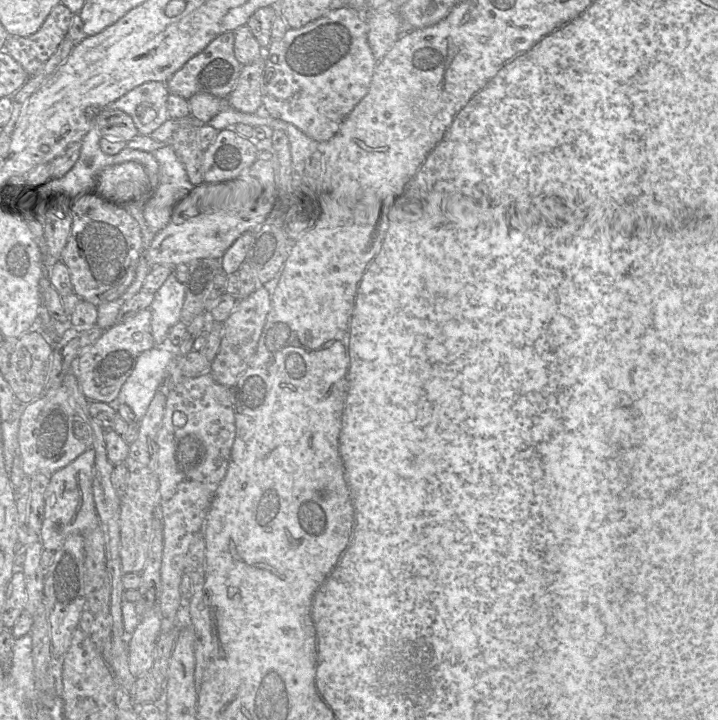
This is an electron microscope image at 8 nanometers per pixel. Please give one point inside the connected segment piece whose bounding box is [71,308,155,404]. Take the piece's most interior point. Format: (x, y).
(102, 369)

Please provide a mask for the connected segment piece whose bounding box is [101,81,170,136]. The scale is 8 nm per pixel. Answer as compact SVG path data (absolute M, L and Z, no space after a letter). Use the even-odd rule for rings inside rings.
M146 82L101 109L123 111L132 118L139 135L149 136L170 119L167 111L169 95L166 83ZM146 108L153 109L156 112L156 117L151 122L143 124L139 117Z

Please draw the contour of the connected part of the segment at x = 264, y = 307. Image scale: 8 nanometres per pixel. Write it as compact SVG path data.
M261 285L247 298L238 300L234 310L223 322L224 336L220 349L209 369L213 378L221 385L234 388L241 375L247 369L256 352L267 314L270 311L270 304L271 286Z

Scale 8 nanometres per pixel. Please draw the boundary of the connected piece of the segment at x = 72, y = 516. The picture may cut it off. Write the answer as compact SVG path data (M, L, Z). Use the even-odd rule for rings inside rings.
M89 447L66 467L54 472L45 491L45 514L41 528L41 544L45 550L59 550L67 537L81 534L85 548L85 595L103 585L108 578L103 531L93 497L95 450Z

